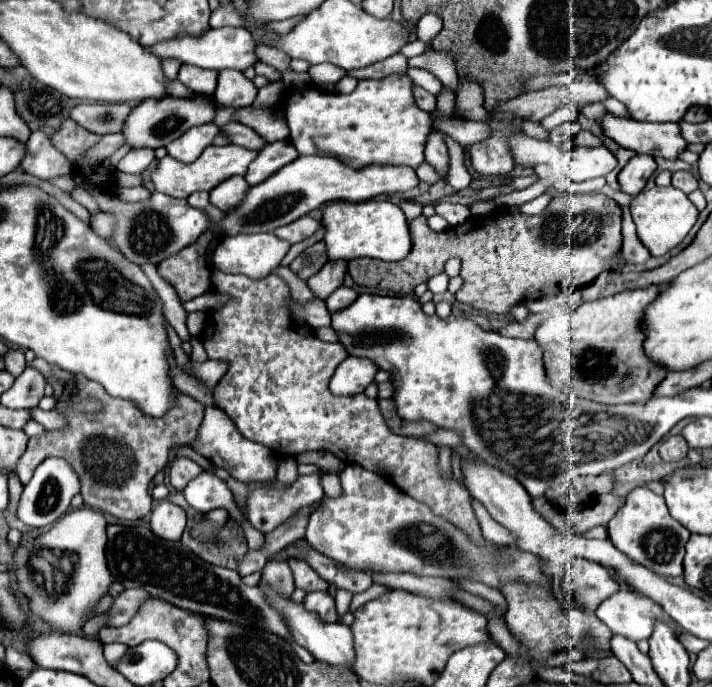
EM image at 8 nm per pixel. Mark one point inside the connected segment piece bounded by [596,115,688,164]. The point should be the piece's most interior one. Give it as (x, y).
(664, 140)

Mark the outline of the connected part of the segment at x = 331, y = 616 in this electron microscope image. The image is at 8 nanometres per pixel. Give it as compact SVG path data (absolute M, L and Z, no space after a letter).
M308 593L304 599L304 609L316 613L324 623L336 621L336 609L334 599L328 593Z

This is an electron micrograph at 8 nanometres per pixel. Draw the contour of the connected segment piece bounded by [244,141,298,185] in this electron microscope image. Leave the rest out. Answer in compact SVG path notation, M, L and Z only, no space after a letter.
M276 141L276 143L268 143L258 157L250 163L248 173L244 175L248 185L256 185L262 183L264 179L268 179L272 173L276 173L280 167L288 165L290 161L294 161L298 157L296 147L292 147L290 141Z

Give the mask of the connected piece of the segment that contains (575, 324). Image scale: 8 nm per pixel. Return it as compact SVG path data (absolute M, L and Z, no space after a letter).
M646 287L602 297L582 303L576 311L548 317L534 333L534 341L542 349L548 383L566 393L604 405L644 403L652 397L656 383L668 371L648 363L642 351L642 335L638 331L640 315L656 297L660 287Z

